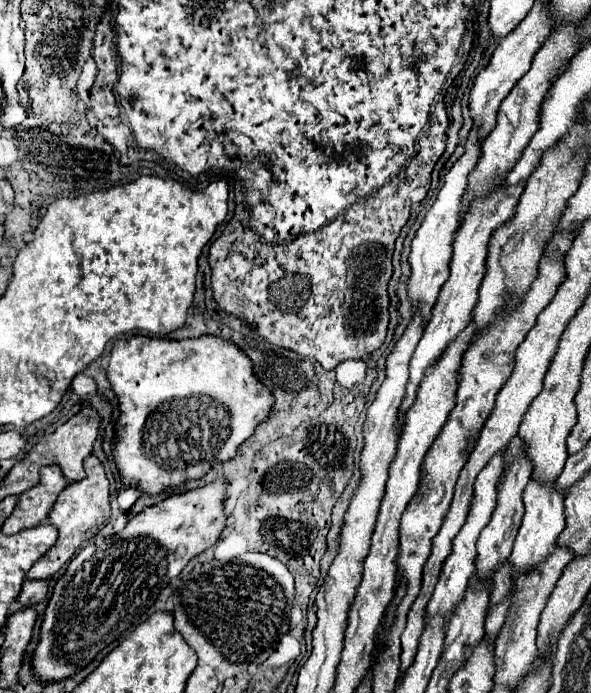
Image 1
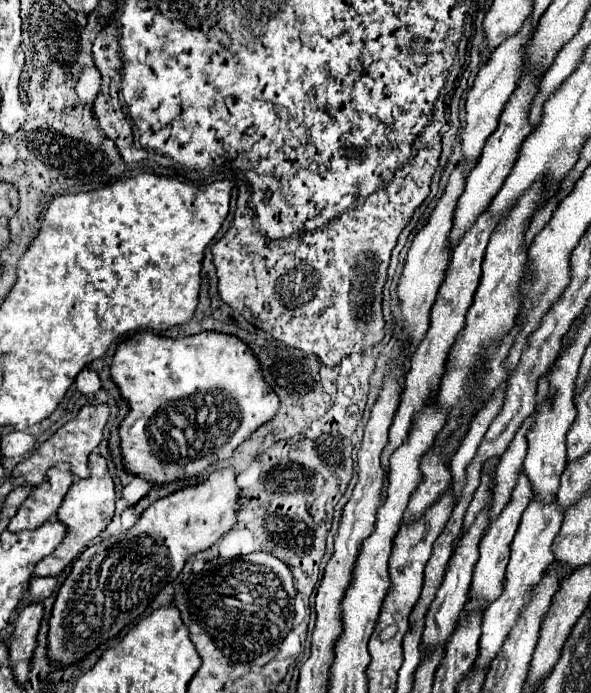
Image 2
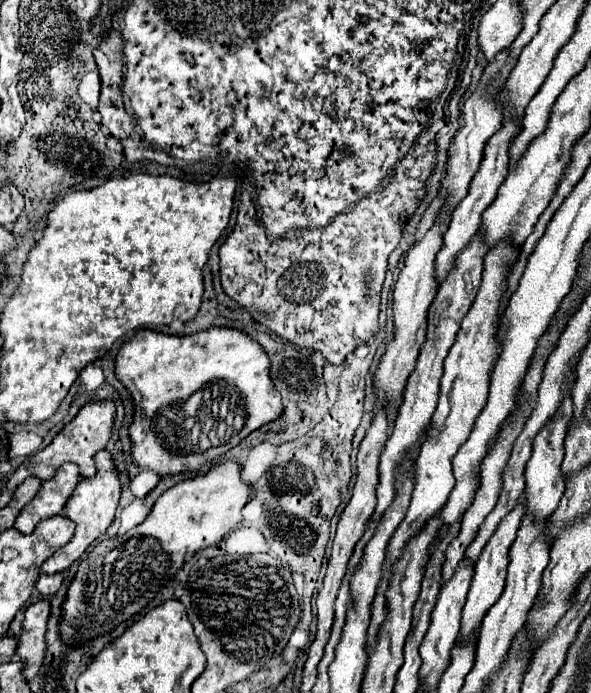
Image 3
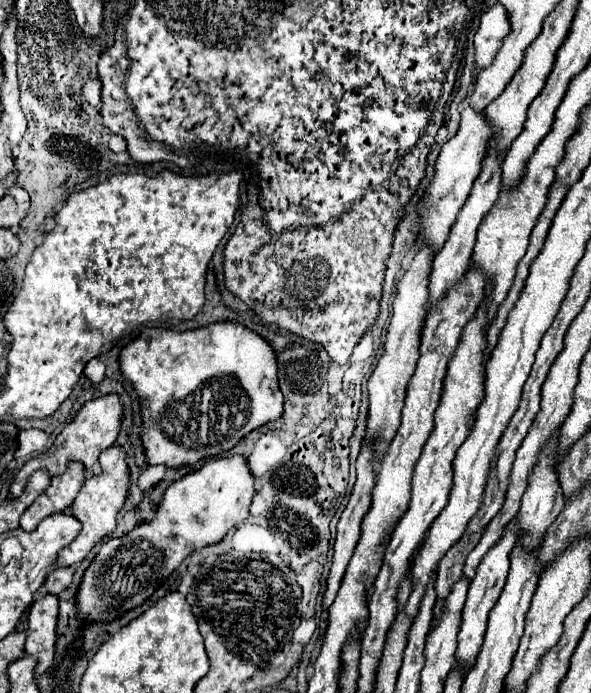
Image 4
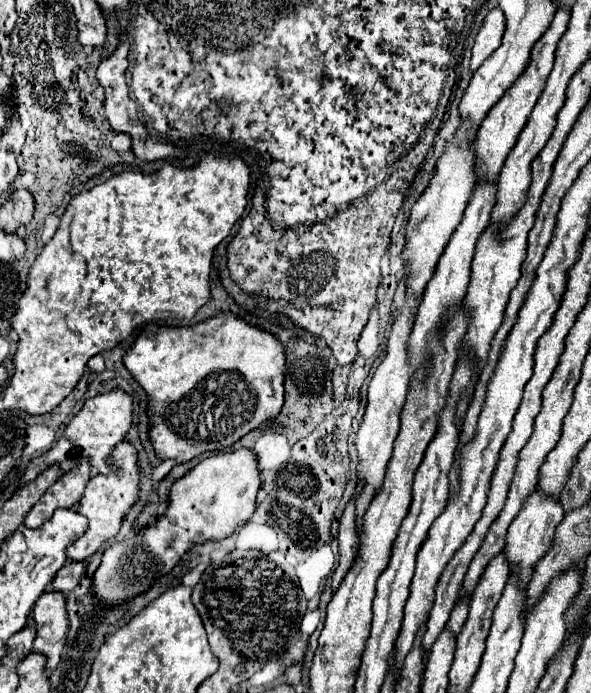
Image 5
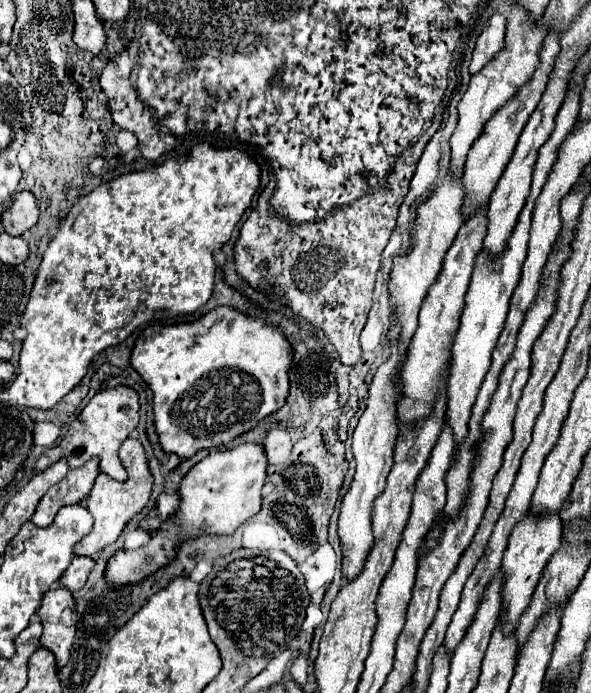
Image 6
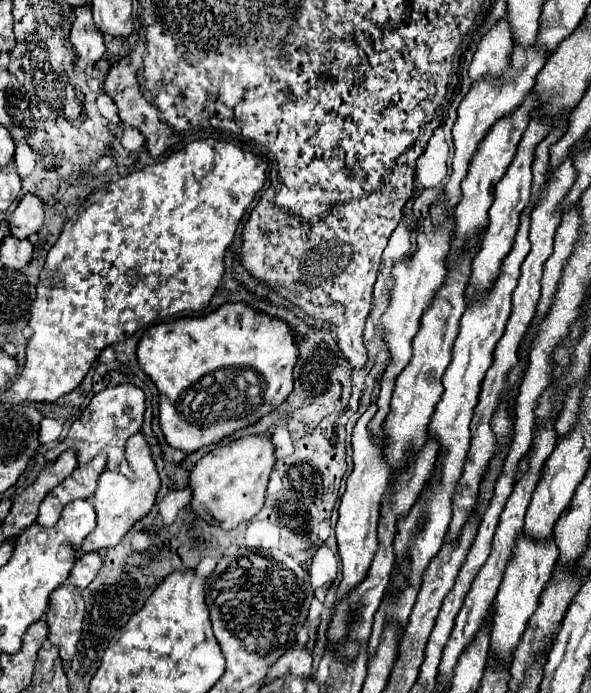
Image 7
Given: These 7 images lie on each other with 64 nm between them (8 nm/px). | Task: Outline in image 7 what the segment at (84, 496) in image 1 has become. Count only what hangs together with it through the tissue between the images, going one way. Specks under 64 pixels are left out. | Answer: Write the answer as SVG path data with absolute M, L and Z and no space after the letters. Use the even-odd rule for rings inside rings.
M142 432L134 434L128 440L126 456L128 456L128 462L132 464L136 480L128 480L126 476L120 476L116 472L102 472L102 476L98 480L98 488L96 488L94 498L92 498L92 504L94 504L96 514L98 514L98 524L96 524L94 532L84 540L84 550L86 552L116 546L130 532L130 528L138 520L142 520L152 510L152 506L156 504L156 496L160 492L160 476L158 476L156 464L152 460L150 446L148 446Z

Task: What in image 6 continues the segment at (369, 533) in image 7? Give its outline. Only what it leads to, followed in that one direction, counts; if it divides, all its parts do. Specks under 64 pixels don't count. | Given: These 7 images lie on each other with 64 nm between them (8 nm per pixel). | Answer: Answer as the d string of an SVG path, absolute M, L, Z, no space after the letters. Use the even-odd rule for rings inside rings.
M392 342L392 354L388 362L384 362L372 380L370 386L370 396L368 396L368 406L364 414L360 416L354 436L352 436L352 454L356 458L356 472L352 478L352 484L342 498L340 506L340 520L338 520L338 536L342 544L342 574L346 582L352 582L354 578L360 576L364 570L366 558L374 546L374 536L372 536L372 506L374 500L384 492L386 488L386 478L392 470L392 452L398 436L398 424L396 424L396 400L398 396L398 364L400 364L400 354L396 350L396 342Z

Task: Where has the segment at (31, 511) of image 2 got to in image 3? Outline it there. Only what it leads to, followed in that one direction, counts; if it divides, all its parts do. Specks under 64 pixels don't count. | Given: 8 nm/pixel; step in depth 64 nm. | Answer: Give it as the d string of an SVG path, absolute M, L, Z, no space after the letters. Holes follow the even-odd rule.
M62 464L60 472L56 472L56 476L52 480L44 482L40 492L34 496L34 500L28 506L24 506L14 528L30 534L40 520L50 518L54 514L62 514L64 504L72 496L80 478L82 476L80 476L76 464Z

